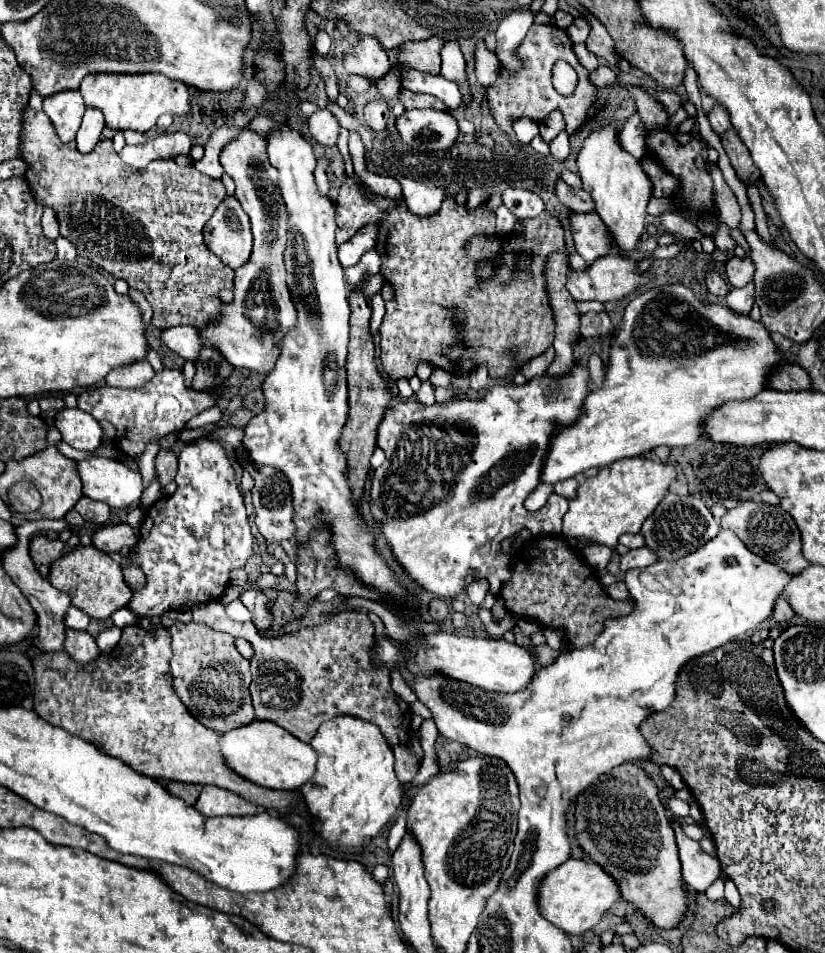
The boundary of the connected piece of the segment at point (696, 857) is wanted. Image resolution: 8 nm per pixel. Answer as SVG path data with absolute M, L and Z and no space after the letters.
M669 814L671 826L677 836L677 846L679 846L679 858L683 866L683 880L689 884L689 888L697 892L705 892L721 874L719 860L709 856L707 852L701 850L699 842L691 840L685 836L681 824L673 814Z

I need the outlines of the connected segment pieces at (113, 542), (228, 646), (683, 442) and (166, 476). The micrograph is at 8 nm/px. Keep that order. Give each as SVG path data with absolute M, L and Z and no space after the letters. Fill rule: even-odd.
M109 524L95 530L95 534L91 536L93 546L107 554L121 550L125 544L135 544L137 540L139 540L139 532L127 524Z
M175 622L169 632L173 638L173 658L169 662L169 674L173 678L171 686L191 716L217 732L229 732L249 724L255 718L249 696L251 672L249 660L235 648L235 638L231 634L215 632L205 624Z
M669 284L647 290L633 298L623 314L621 326L617 328L611 350L603 388L591 390L583 402L583 414L573 424L561 424L549 442L541 482L557 484L573 478L589 468L603 468L615 460L641 456L657 446L689 446L701 438L701 424L705 416L727 400L745 400L765 390L769 368L781 362L769 332L753 322L749 316L737 316L727 306L703 304L683 284ZM713 328L725 336L723 344L715 344Z
M159 450L157 460L155 460L155 468L157 468L157 480L159 480L161 490L163 490L175 478L177 456L171 450Z

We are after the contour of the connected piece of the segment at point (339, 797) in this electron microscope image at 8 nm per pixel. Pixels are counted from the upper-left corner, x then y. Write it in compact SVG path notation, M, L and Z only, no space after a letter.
M337 716L319 726L311 748L317 752L313 778L297 792L305 800L313 832L339 852L361 854L367 838L375 838L403 800L401 782L395 776L395 756L373 724L355 716Z

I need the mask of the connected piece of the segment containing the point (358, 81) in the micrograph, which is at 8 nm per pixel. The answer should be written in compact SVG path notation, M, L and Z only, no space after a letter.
M352 75L347 88L351 88L353 92L367 92L370 89L370 80L359 75Z

